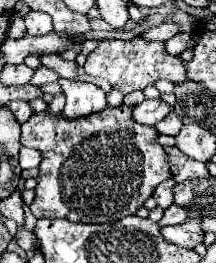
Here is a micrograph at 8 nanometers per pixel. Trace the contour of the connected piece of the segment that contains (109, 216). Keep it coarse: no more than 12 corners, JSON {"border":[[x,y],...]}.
{"border":[[132,107],[22,123],[34,217],[114,223],[170,179]]}

